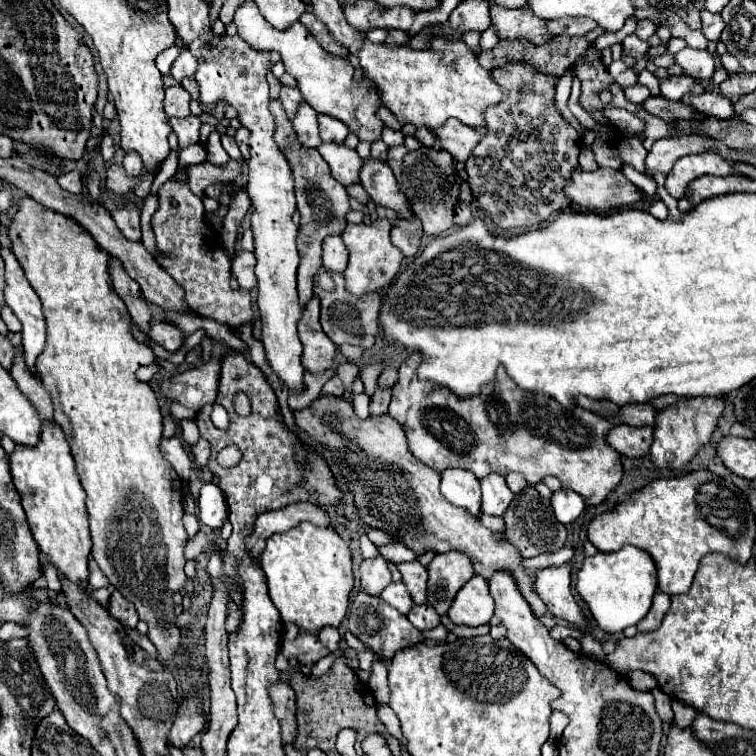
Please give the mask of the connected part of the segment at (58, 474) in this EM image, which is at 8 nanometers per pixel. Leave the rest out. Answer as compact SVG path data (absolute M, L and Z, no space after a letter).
M43 421L41 427L41 439L35 447L27 445L15 445L15 451L9 455L11 463L11 475L13 485L17 493L21 495L21 505L27 513L27 521L31 527L31 533L43 553L49 555L51 563L71 581L85 581L87 583L87 557L91 553L91 537L89 537L89 519L85 509L85 491L81 487L75 461L71 455L71 447L67 443L67 437L57 421Z

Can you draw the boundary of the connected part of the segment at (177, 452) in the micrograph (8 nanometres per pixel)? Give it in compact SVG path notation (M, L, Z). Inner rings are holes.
M177 437L171 439L163 439L161 441L161 453L163 457L167 457L167 461L173 465L173 469L177 471L177 475L183 481L189 481L189 475L193 471L193 459L189 457L189 453L185 451L185 447L181 445L181 441L177 441Z

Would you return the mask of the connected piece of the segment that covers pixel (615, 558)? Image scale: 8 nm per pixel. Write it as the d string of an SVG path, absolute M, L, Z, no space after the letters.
M627 545L613 553L597 553L583 561L583 567L577 573L577 593L587 603L597 625L607 633L621 633L629 625L637 625L649 611L651 599L657 591L657 575L655 575L653 559L633 547Z

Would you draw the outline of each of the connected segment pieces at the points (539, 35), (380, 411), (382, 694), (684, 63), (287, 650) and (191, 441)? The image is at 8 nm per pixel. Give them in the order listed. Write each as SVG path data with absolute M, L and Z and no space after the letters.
M491 5L491 25L497 29L499 39L515 41L525 39L533 45L543 45L547 39L551 39L549 33L545 33L545 21L539 17L533 17L529 9L507 9L501 5Z
M377 389L375 395L371 397L371 415L385 415L389 409L389 399L391 399L391 391L385 389Z
M373 661L371 667L371 679L369 679L369 687L373 689L373 695L377 699L377 703L387 703L389 699L389 689L387 689L387 667L381 661Z
M685 47L675 55L675 61L685 69L685 74L697 81L709 81L715 73L715 59L707 49L697 51L697 49Z
M301 631L297 635L297 639L289 641L289 639L283 639L281 643L281 653L285 657L295 657L299 665L313 665L317 663L321 657L329 655L331 651L321 645L321 641L317 639L317 635L313 633L307 633L307 631Z
M181 419L179 421L181 425L181 435L183 435L183 441L187 445L195 445L197 439L199 439L199 429L197 429L197 423L193 419Z

